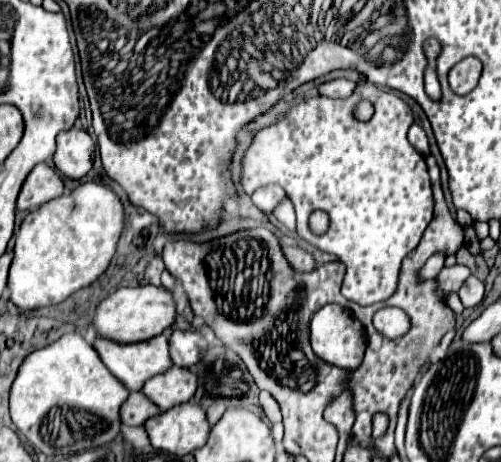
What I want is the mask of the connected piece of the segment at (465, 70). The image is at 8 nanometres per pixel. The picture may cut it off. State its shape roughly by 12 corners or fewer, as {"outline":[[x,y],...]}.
{"outline":[[468,57],[450,71],[454,93],[470,93],[482,63]]}

